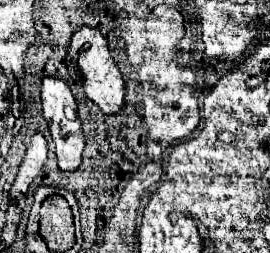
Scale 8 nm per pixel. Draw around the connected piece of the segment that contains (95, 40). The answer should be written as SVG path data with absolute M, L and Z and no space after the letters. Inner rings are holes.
M80 28L74 32L72 36L72 44L68 48L68 54L72 56L72 60L76 60L78 72L82 74L82 86L86 90L86 96L102 110L102 114L118 114L124 108L124 78L122 72L118 70L114 58L110 56L110 48L106 38L94 30L94 28Z

